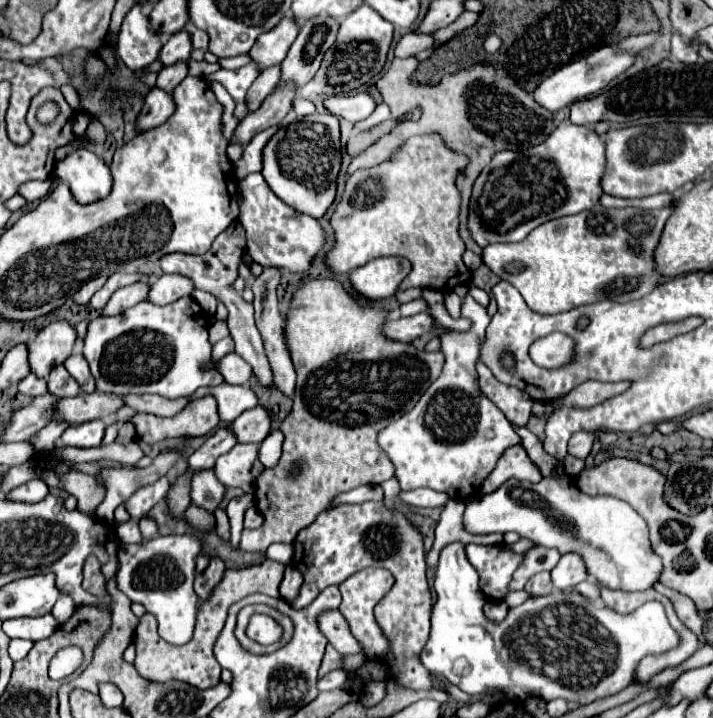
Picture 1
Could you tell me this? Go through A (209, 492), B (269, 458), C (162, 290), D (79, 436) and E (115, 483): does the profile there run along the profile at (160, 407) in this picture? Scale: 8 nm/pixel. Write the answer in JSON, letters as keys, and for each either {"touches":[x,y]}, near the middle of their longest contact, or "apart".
{"A":"apart","B":"apart","C":"apart","D":"apart","E":"apart"}

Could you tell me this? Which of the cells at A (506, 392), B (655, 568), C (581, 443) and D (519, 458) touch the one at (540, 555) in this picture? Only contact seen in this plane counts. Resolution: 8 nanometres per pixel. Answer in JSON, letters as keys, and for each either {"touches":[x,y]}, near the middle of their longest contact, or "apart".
{"A":"apart","B":{"touches":[550,547]},"C":"apart","D":"apart"}

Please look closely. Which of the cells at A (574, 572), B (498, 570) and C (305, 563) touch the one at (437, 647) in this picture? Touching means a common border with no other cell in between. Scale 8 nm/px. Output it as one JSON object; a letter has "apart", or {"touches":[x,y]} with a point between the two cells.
{"A":{"touches":[563,589]},"B":{"touches":[476,571]},"C":{"touches":[425,643]}}

